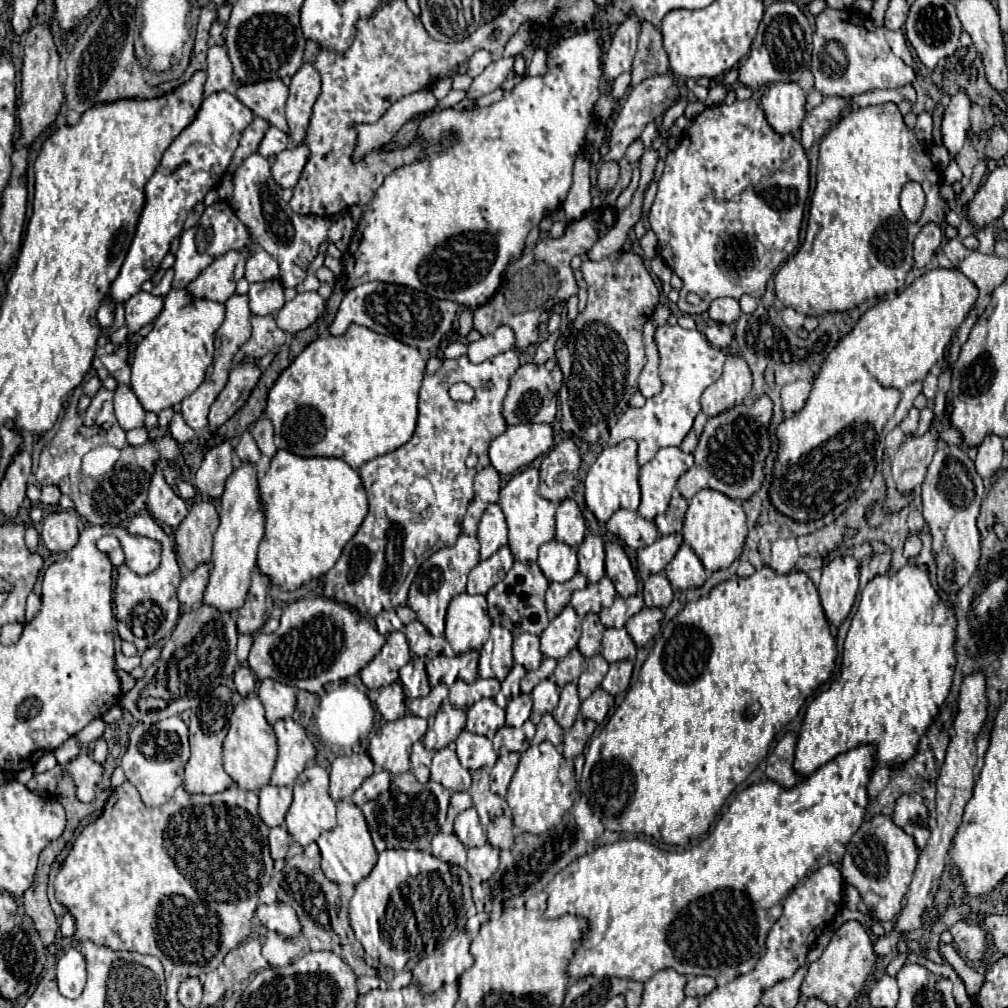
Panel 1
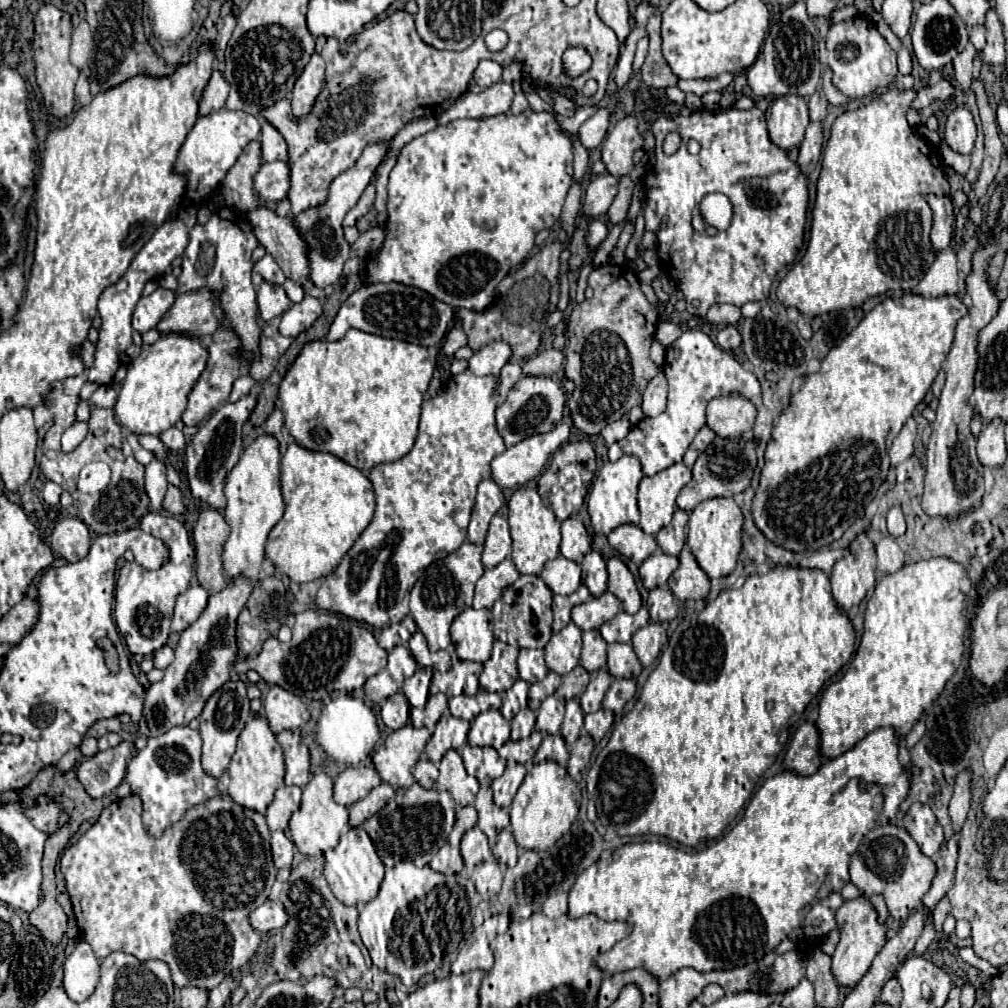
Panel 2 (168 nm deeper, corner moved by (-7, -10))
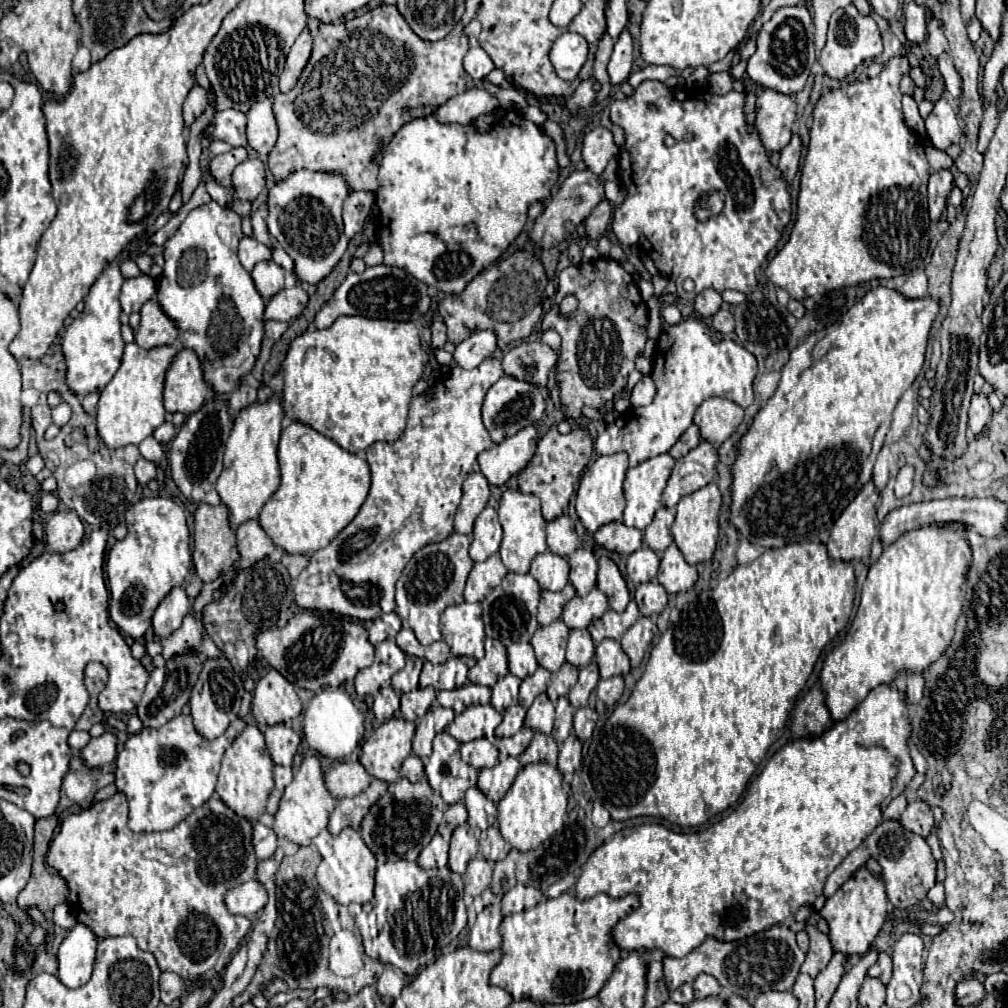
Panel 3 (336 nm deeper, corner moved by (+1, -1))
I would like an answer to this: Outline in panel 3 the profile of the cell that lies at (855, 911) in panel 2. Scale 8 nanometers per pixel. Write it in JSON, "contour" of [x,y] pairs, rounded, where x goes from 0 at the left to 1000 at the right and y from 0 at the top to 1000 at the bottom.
{"contour":[[[852,860],[842,874],[834,878],[834,882],[820,892],[818,900],[814,902],[814,910],[822,916],[822,932],[828,943],[838,945],[840,949],[856,947],[864,941],[866,932],[870,930],[872,922],[878,916],[880,908],[880,888],[876,870],[866,868],[860,860]]]}

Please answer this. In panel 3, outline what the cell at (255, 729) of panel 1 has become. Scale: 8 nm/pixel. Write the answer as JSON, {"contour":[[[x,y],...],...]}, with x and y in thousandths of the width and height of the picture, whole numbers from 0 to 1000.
{"contour":[[[247,717],[221,749],[213,787],[227,803],[231,803],[241,813],[253,816],[263,807],[263,797],[269,785],[271,785],[271,755],[263,741],[261,727],[257,725],[255,719]]]}

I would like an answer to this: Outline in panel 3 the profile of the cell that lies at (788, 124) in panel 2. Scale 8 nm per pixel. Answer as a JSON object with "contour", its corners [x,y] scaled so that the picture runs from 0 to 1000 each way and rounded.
{"contour":[[[759,88],[751,96],[749,128],[761,152],[771,152],[783,142],[791,116],[789,108],[789,100],[783,94],[775,94],[765,88]]]}

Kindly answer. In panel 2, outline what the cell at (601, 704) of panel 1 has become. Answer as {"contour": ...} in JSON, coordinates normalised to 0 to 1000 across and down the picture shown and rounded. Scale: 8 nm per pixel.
{"contour":[[[596,702],[592,706],[586,706],[580,710],[580,724],[590,732],[590,736],[594,736],[602,726],[604,722],[608,720],[608,706]]]}

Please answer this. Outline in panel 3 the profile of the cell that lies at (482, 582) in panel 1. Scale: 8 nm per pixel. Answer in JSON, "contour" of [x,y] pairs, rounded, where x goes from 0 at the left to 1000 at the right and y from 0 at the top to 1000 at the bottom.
{"contour":[[[491,549],[483,557],[471,559],[461,580],[461,596],[471,598],[479,596],[483,588],[497,578],[497,574],[503,570],[501,561],[497,559],[497,553]]]}

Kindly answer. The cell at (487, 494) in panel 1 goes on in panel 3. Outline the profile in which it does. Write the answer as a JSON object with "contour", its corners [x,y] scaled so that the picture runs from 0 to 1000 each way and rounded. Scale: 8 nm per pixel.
{"contour":[[[467,469],[459,477],[459,493],[457,501],[451,509],[451,527],[459,531],[469,529],[469,519],[473,511],[481,505],[485,497],[485,479],[479,469]]]}

